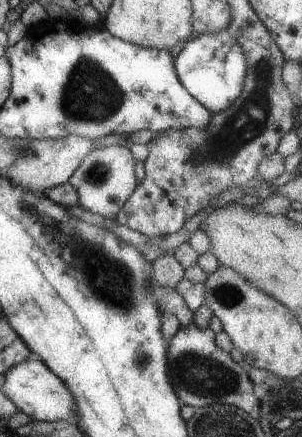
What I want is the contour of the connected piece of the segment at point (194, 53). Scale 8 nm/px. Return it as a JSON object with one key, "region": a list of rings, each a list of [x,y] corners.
{"region":[[[227,29],[196,35],[173,59],[173,64],[187,92],[212,115],[225,111],[243,92],[248,65],[246,54]]]}

